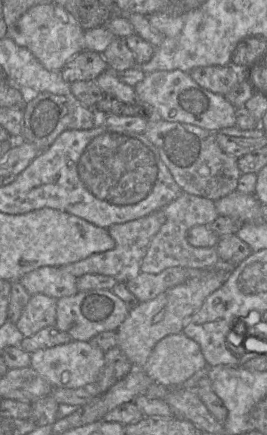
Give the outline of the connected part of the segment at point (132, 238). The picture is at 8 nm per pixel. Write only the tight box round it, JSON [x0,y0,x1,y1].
[60,210,166,283]

